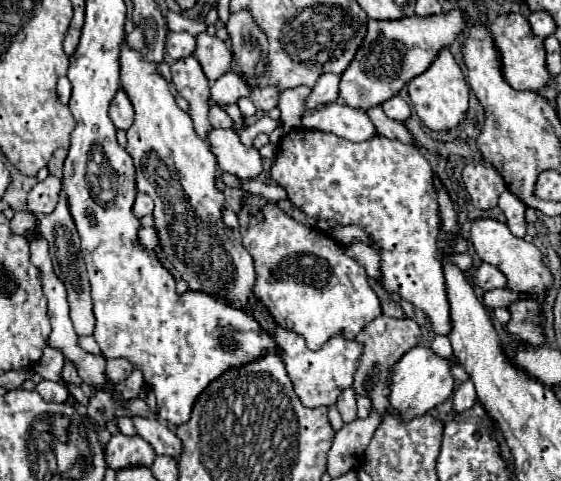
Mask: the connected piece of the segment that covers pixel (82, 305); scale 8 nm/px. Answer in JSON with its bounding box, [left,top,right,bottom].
[38,190,94,334]

